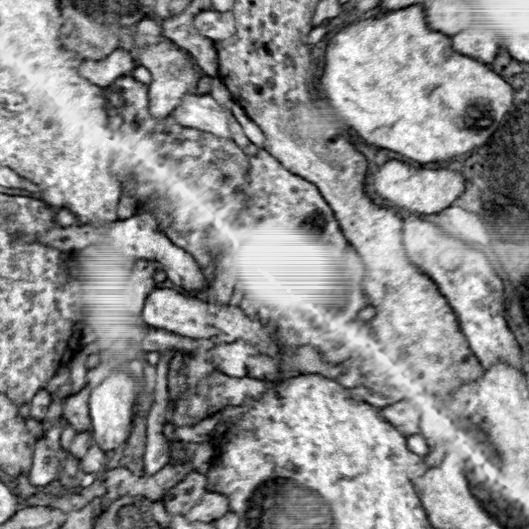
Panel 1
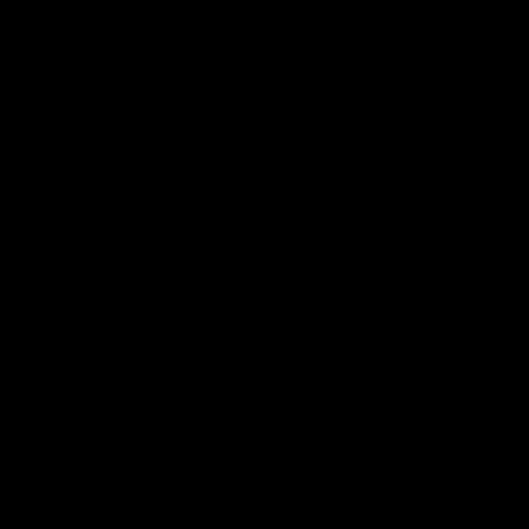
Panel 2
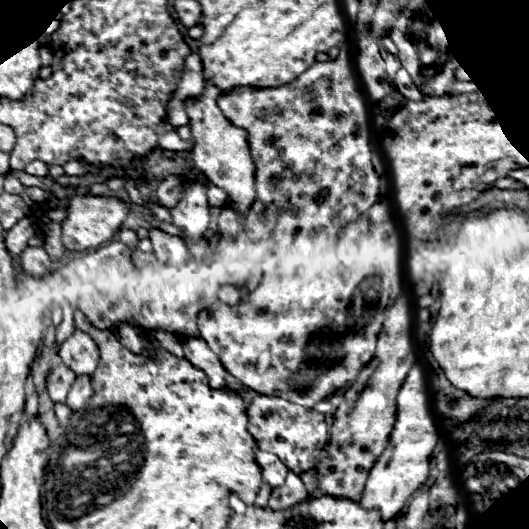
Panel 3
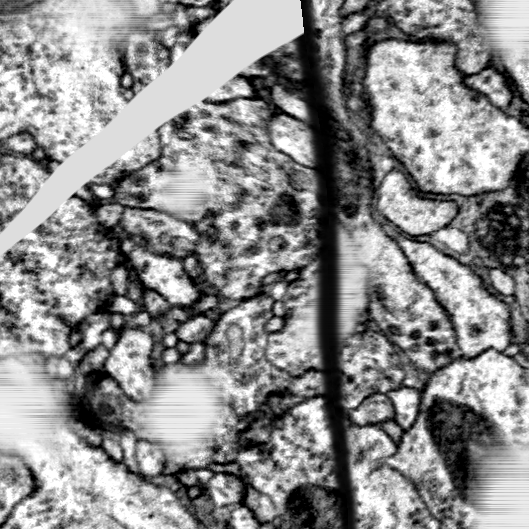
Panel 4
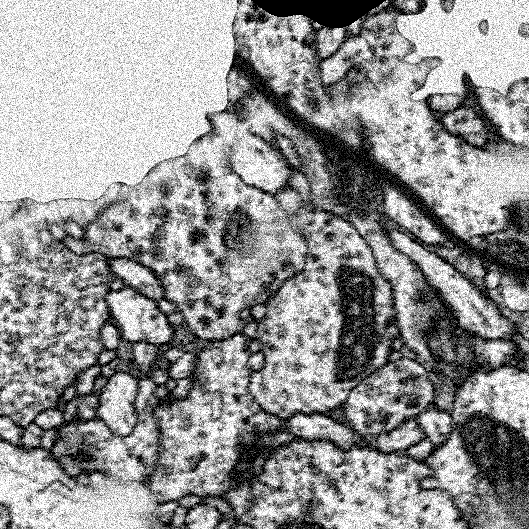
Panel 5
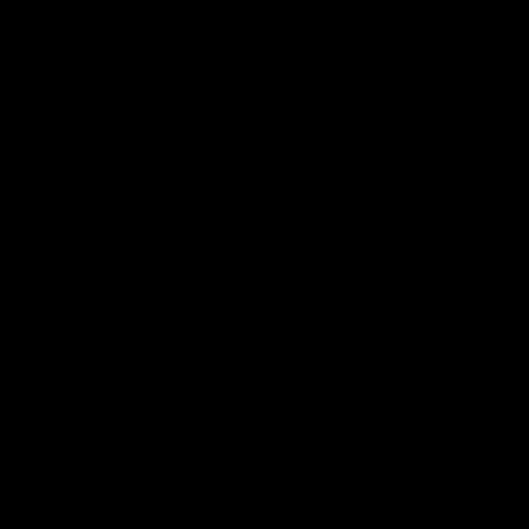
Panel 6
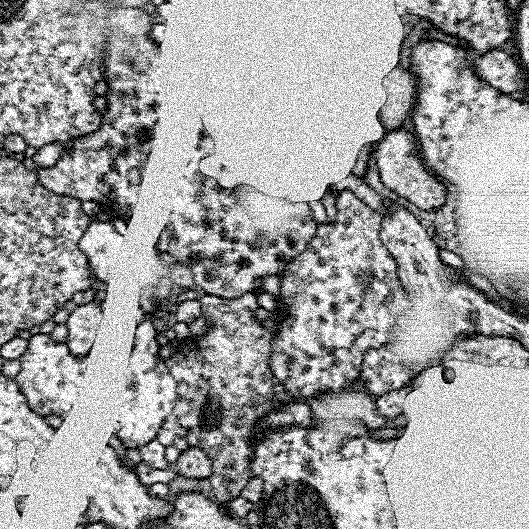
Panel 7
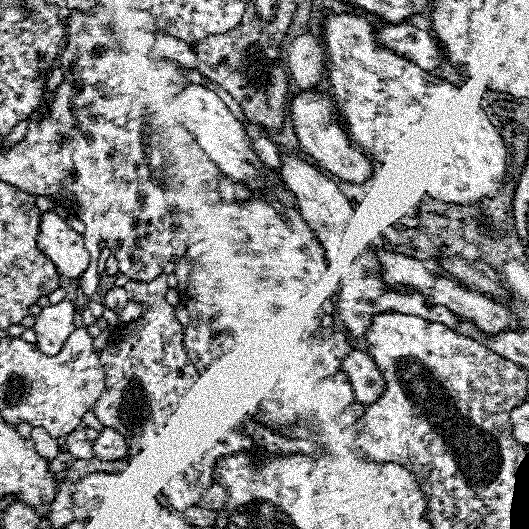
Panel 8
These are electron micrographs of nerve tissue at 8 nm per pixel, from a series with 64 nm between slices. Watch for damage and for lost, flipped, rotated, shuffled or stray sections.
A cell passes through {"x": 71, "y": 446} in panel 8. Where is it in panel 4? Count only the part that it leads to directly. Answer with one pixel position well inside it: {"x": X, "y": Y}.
{"x": 149, "y": 457}

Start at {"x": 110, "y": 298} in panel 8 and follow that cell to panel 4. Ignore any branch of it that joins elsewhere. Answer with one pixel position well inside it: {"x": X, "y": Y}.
{"x": 196, "y": 331}

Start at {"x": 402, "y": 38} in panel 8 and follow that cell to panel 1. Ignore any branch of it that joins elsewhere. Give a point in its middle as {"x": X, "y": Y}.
{"x": 482, "y": 41}

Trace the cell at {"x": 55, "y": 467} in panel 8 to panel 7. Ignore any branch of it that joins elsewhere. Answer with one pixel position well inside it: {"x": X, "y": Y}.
{"x": 148, "y": 477}

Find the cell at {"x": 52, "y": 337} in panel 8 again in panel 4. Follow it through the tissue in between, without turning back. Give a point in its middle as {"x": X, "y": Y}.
{"x": 131, "y": 366}

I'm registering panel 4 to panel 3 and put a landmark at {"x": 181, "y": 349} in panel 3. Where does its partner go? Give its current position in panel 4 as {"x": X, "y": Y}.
{"x": 285, "y": 395}

